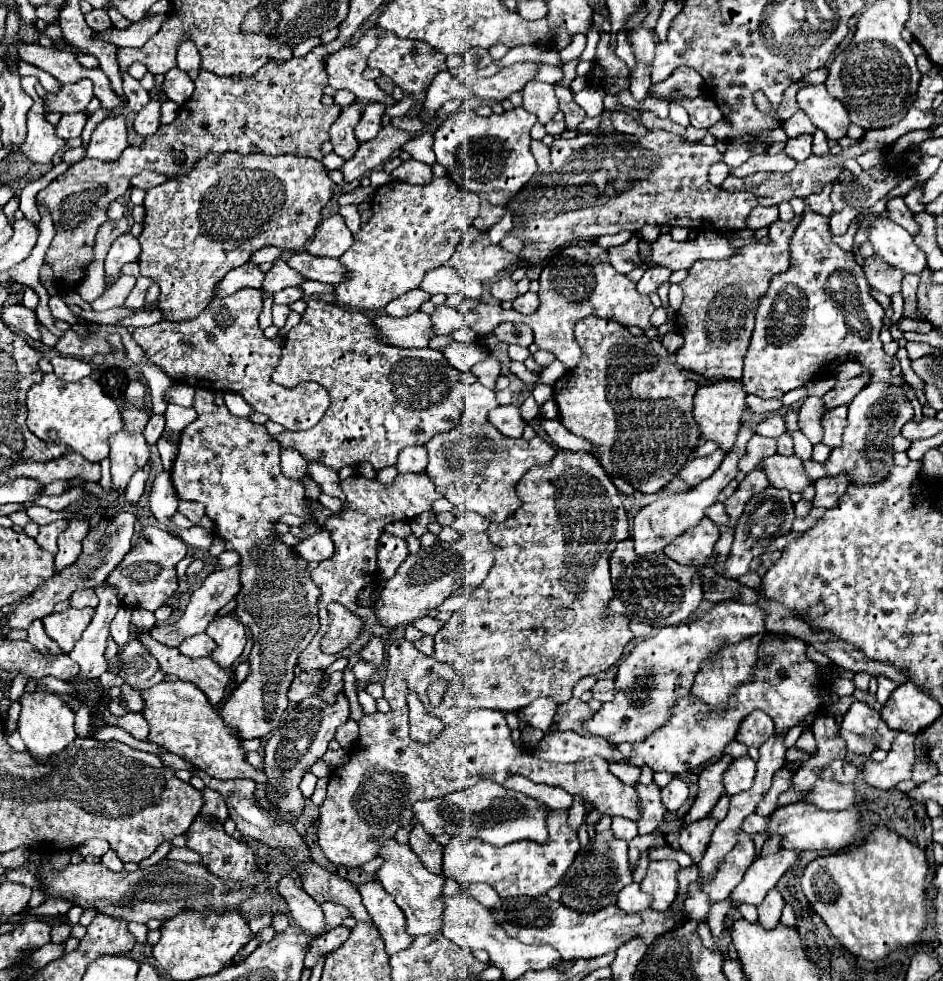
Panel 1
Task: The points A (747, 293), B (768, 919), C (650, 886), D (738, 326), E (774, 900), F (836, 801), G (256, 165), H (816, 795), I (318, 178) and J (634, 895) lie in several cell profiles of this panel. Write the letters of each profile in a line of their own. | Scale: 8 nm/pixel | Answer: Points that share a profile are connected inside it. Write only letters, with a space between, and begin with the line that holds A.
A D
B E
C
F H
G I
J

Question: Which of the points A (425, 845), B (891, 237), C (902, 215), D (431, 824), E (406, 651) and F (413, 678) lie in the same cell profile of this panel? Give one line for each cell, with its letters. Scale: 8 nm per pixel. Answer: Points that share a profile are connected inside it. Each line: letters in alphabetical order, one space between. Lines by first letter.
A
B
C
D
E F

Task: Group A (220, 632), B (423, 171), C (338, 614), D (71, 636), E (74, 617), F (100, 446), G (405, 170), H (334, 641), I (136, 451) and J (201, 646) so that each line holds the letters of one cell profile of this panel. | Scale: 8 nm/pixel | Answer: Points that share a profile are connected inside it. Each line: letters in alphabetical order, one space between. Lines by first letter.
A
B G
C H
D E
F
I
J

